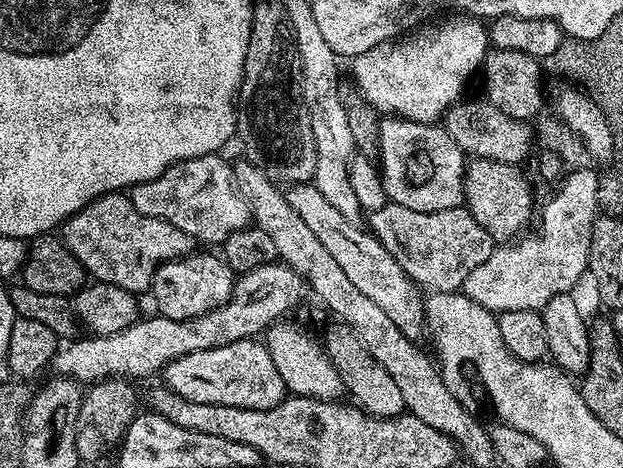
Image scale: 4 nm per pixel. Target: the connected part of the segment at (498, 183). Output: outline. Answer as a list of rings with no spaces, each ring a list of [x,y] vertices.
[[[473,157],[468,160],[463,203],[495,241],[516,240],[524,232],[521,230],[528,225],[529,218],[532,215],[534,218],[533,187],[521,169],[520,166],[511,163],[500,163],[490,159]]]

